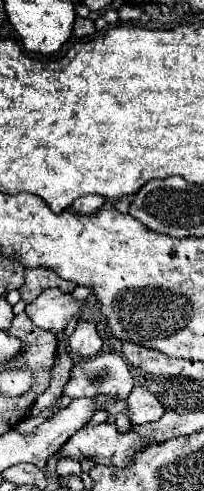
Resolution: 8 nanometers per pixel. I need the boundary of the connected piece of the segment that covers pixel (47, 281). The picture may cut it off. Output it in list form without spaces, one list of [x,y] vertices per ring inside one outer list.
[[[34,267],[34,269],[26,269],[26,281],[18,291],[22,295],[22,301],[32,303],[48,287],[56,287],[64,293],[72,293],[76,289],[76,283],[64,281],[58,273],[54,273],[48,267]]]

